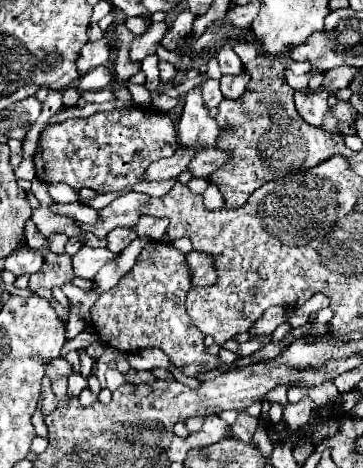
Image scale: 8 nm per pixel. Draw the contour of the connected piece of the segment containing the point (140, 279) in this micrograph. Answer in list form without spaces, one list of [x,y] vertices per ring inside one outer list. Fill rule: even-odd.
[[[150,241],[142,250],[132,271],[94,303],[92,323],[98,337],[118,351],[160,347],[186,377],[194,377],[200,369],[216,367],[220,361],[206,353],[206,335],[198,331],[186,311],[186,295],[192,285],[184,253],[166,241]]]

